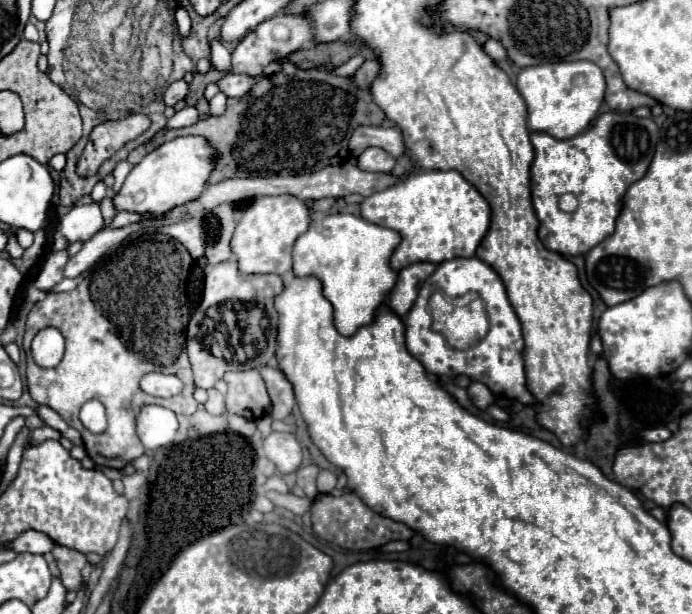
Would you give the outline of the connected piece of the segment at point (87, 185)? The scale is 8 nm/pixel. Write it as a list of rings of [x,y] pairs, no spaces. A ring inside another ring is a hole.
[[[82,136],[82,140],[72,150],[66,152],[66,166],[60,172],[60,206],[76,204],[82,196],[92,192],[96,182],[100,182],[104,176],[112,174],[112,170],[116,166],[116,160],[110,158],[110,160],[106,160],[100,166],[100,170],[94,176],[88,176],[88,178],[78,176],[76,174],[76,162],[78,162],[78,158],[82,154],[82,144],[84,144],[84,136]]]

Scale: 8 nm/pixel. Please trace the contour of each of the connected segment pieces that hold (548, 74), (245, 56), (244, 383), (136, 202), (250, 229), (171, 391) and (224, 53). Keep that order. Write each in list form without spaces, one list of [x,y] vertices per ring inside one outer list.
[[[578,60],[522,68],[516,80],[516,88],[528,106],[528,128],[568,140],[584,132],[596,118],[598,108],[604,100],[606,82],[602,70],[594,62]]]
[[[278,14],[260,26],[256,26],[248,36],[244,36],[236,50],[232,52],[232,72],[234,74],[248,74],[248,76],[260,76],[264,74],[266,66],[282,56],[288,56],[302,46],[312,42],[312,28],[308,24],[308,18],[302,14]]]
[[[256,368],[244,372],[226,372],[228,410],[248,420],[258,420],[270,410],[270,398],[264,380]]]
[[[184,136],[164,142],[146,154],[126,176],[122,188],[112,194],[112,204],[116,212],[136,212],[136,214],[160,214],[178,204],[196,200],[206,188],[208,176],[214,170],[214,156],[208,142],[200,136]]]
[[[260,196],[246,210],[238,222],[230,248],[232,256],[238,262],[240,274],[286,274],[292,270],[292,246],[300,234],[308,230],[312,212],[306,202],[284,196]]]
[[[150,372],[140,382],[142,390],[156,398],[170,398],[182,392],[182,383],[177,377],[165,376],[160,372]]]
[[[216,40],[210,50],[212,50],[212,54],[210,54],[212,66],[220,72],[228,72],[230,70],[230,52],[226,50],[226,46],[220,40]]]

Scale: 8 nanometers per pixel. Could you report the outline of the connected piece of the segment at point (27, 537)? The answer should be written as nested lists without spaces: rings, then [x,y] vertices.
[[[28,530],[28,532],[22,532],[16,540],[12,540],[8,544],[10,550],[14,552],[32,552],[32,554],[46,554],[50,552],[54,546],[54,542],[44,536],[44,532],[36,532],[36,530]]]

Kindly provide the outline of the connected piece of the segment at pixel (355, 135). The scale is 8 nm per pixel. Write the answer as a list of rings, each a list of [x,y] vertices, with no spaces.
[[[364,126],[364,128],[356,128],[356,132],[352,132],[350,142],[348,142],[348,148],[350,148],[352,156],[358,156],[360,152],[364,152],[370,146],[384,148],[394,158],[404,154],[402,134],[400,134],[400,130],[396,126]]]

